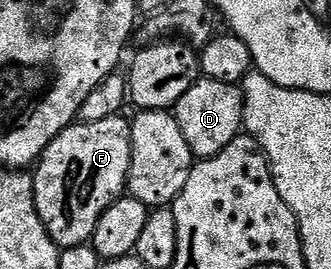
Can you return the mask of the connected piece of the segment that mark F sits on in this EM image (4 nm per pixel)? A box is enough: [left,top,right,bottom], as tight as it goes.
[32,115,132,248]

